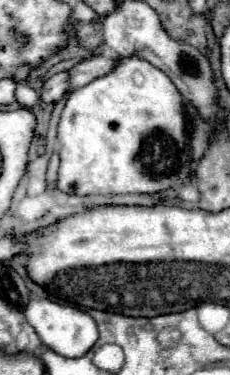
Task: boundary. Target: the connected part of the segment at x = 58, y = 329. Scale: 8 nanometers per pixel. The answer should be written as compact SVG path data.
M30 298L28 304L24 306L24 316L26 316L26 322L40 336L42 344L46 348L50 348L52 352L64 356L64 358L82 358L82 356L86 356L86 352L98 340L96 320L90 314L86 314L84 310L74 308L74 306L62 306L62 304L56 304L52 300L46 300L46 298Z

